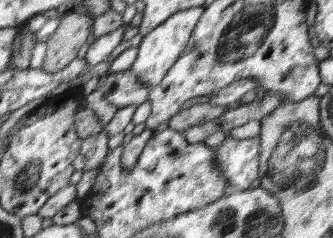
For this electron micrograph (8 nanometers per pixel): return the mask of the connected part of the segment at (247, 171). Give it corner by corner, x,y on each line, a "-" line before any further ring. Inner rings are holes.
226,133
226,141
215,147
217,169
229,180
229,190
244,192
259,179
259,156
262,152
260,136
251,139
234,139
234,133

